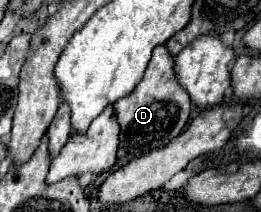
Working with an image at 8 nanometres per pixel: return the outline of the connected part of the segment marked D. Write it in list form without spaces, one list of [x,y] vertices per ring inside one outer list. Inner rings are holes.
[[[158,46],[152,52],[150,64],[144,72],[144,78],[132,90],[132,96],[126,96],[124,100],[118,100],[114,104],[114,118],[120,124],[120,146],[132,156],[134,156],[136,146],[138,146],[138,150],[142,150],[142,152],[138,152],[138,156],[148,154],[150,150],[166,146],[172,138],[180,136],[186,128],[186,122],[192,112],[192,104],[188,100],[188,94],[174,82],[172,64],[174,64],[174,58],[168,56],[164,46]],[[172,102],[176,104],[176,112],[172,112],[174,110]]]

